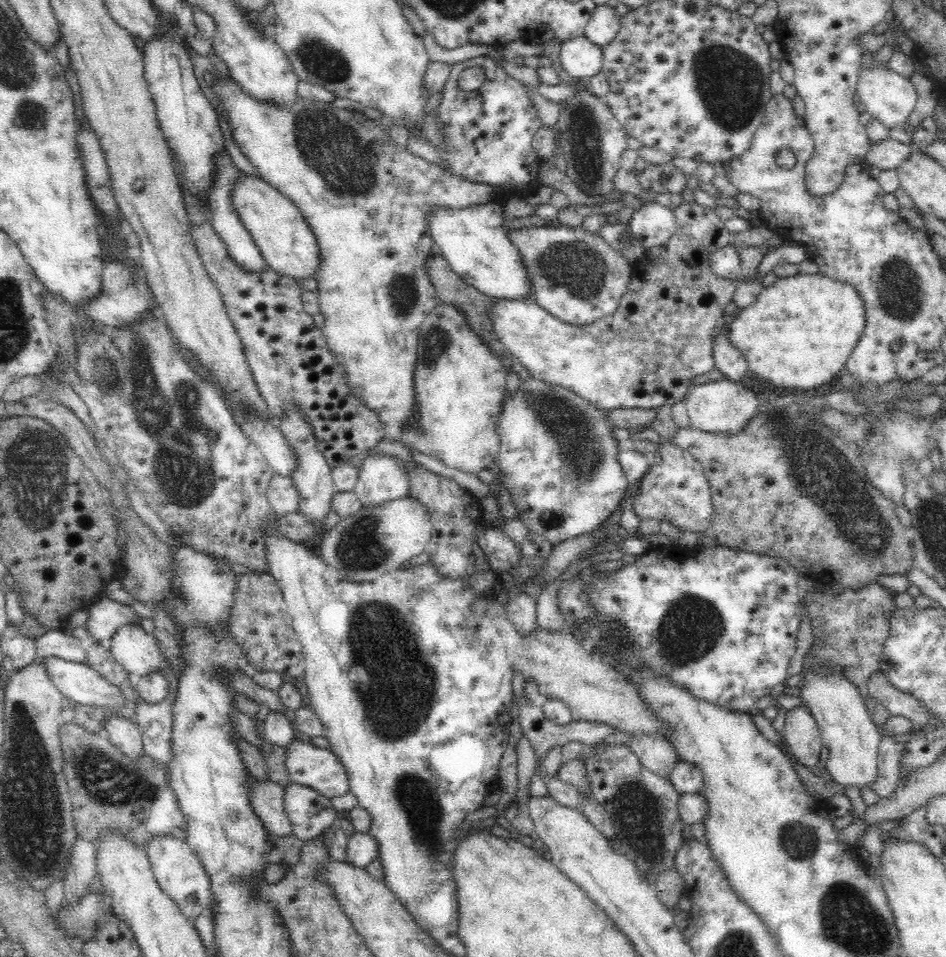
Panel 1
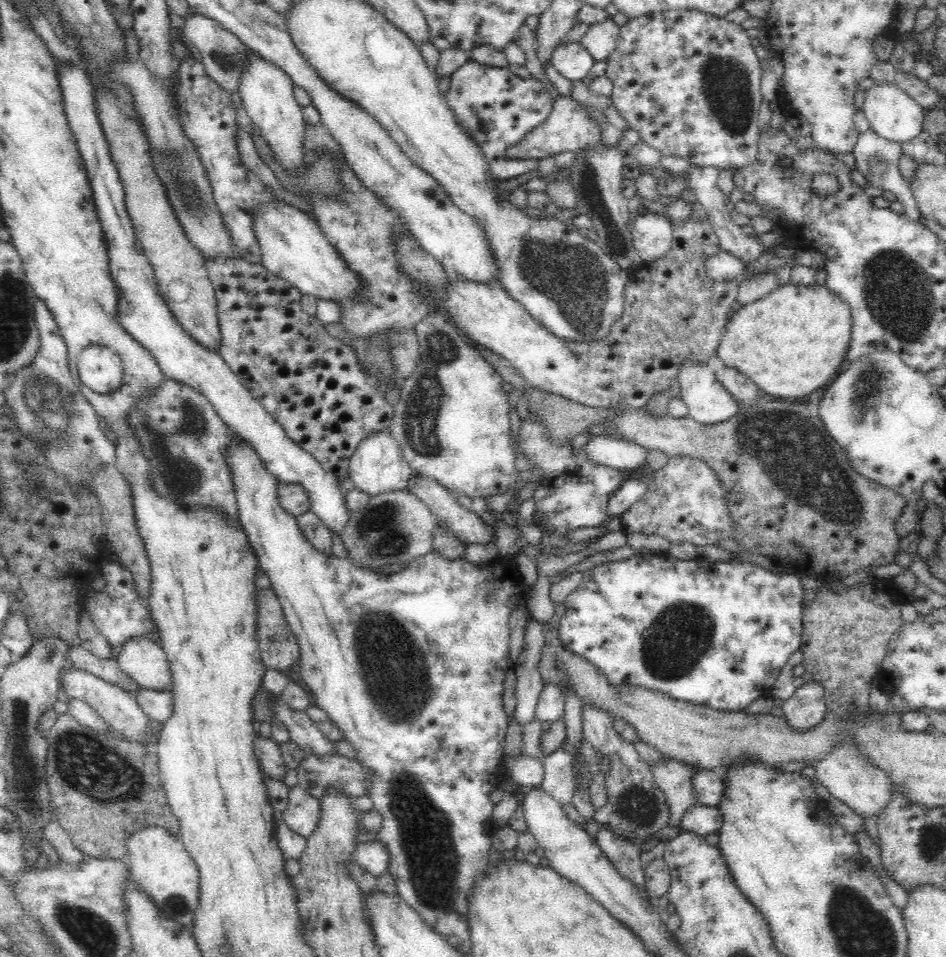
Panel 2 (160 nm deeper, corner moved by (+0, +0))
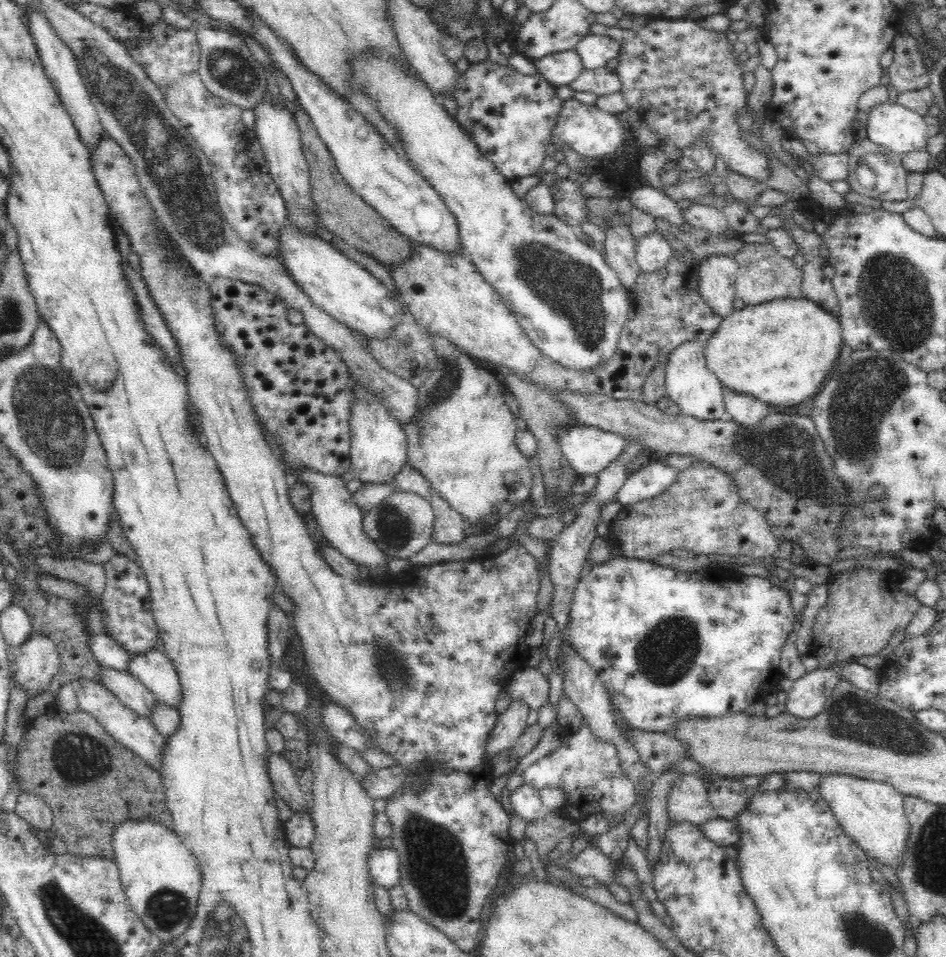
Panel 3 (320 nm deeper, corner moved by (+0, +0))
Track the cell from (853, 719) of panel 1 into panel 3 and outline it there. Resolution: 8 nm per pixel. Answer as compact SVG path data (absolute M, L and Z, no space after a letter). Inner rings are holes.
M823 773L819 793L834 813L846 837L866 853L872 867L888 866L897 876L910 834L910 823L903 807L904 796L885 782L826 773Z

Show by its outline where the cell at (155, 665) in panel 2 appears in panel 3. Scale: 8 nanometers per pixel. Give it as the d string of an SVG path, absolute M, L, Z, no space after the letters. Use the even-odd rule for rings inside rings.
M150 650L131 656L128 671L155 696L158 704L179 707L183 699L182 684L173 662L162 652Z

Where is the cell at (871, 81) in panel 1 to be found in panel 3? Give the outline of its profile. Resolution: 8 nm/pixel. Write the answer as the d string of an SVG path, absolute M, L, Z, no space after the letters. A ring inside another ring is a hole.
M886 101L872 108L867 121L867 140L899 156L927 148L928 128L916 111Z

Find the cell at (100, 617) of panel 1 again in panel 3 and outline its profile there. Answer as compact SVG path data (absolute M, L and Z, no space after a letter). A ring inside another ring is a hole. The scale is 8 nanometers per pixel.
M114 554L103 567L106 571L106 584L101 600L106 629L114 641L118 641L131 656L154 650L160 638L152 613L149 584L141 566L124 554Z

